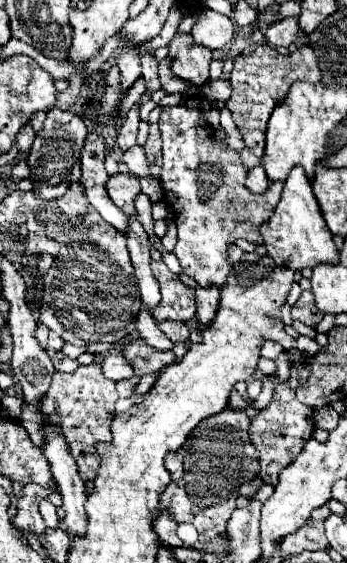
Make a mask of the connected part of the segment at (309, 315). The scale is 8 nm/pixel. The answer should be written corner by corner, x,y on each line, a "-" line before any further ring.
303,291
301,297
297,299
297,303
293,305
293,319
305,323
305,325
317,325
323,319
323,311
317,309
317,305
313,303
313,293
311,291

